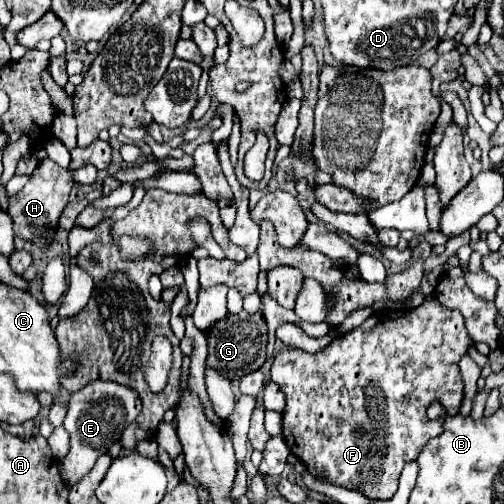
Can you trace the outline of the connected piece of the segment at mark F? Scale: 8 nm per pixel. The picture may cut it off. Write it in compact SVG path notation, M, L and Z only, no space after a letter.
M434 296L418 308L380 310L352 332L334 338L324 350L310 354L300 348L288 348L274 356L272 382L286 394L282 436L290 452L304 460L310 470L322 472L328 482L358 490L374 500L386 500L396 494L398 476L404 464L418 458L430 438L442 434L444 420L430 420L426 408L438 400L450 416L456 416L462 404L462 380L456 362L472 344L464 330L458 310L440 306Z

